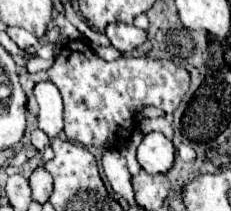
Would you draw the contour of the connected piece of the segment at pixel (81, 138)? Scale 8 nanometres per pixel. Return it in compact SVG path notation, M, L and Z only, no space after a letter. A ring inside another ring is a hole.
M72 40L72 42L64 44L64 48L56 56L52 68L48 68L46 72L22 74L20 76L20 86L28 96L28 110L32 114L38 114L38 104L36 104L36 98L34 98L34 92L32 92L36 82L52 82L60 90L62 100L64 100L64 122L66 122L64 132L66 132L66 138L72 140L72 142L84 144L84 146L100 146L110 136L128 136L132 132L134 124L136 124L136 114L144 106L162 108L166 102L174 102L174 110L176 110L180 100L184 98L184 94L188 92L190 76L184 68L176 66L172 60L154 60L150 56L142 56L142 58L122 56L114 62L106 62L106 60L98 58L84 40Z

